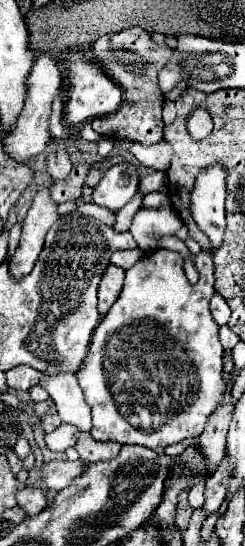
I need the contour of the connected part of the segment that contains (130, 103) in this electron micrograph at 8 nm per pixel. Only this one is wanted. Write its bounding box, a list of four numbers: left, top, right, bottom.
[90,28,170,146]

